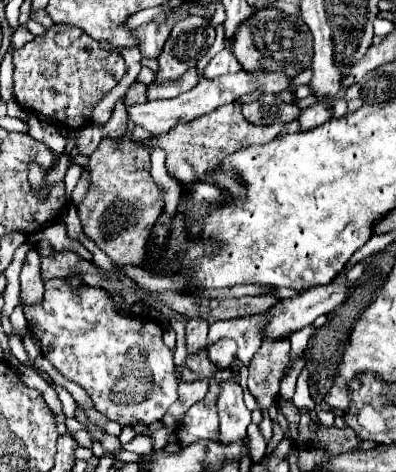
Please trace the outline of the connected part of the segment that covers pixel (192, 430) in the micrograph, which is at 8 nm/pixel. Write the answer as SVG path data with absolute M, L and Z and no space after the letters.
M216 378L208 380L208 394L196 402L182 418L180 426L174 428L178 444L194 444L196 440L218 440L218 412L216 400L220 392L220 382Z

